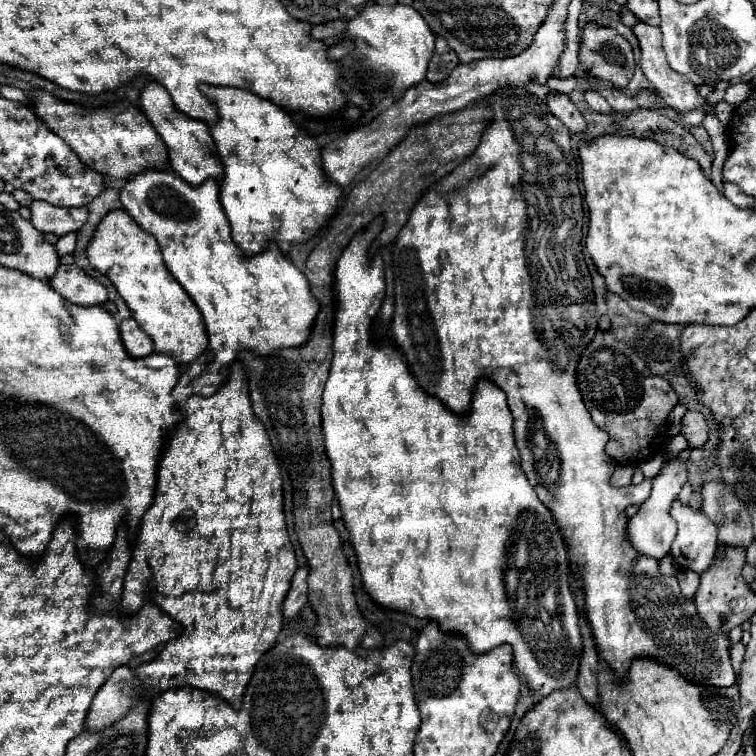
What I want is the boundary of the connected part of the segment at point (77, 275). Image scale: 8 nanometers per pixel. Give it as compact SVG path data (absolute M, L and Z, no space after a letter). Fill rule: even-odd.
M59 265L47 283L75 305L103 305L107 301L107 289L77 265Z

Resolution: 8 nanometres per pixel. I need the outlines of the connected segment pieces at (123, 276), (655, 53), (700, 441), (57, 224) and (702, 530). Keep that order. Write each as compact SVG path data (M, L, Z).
M119 209L103 217L87 249L87 257L95 269L113 281L131 315L151 337L155 351L169 353L177 363L193 363L207 349L207 333L197 305L165 267L155 237L143 231L129 213Z
M637 23L633 27L633 33L637 35L639 39L639 47L641 47L641 69L645 73L645 77L653 83L655 91L659 93L659 97L667 103L667 107L675 109L677 113L685 113L685 111L693 111L693 109L703 109L705 113L715 113L719 117L719 121L723 125L727 125L727 121L731 121L731 113L733 113L733 107L725 101L719 101L717 105L709 105L709 101L705 97L701 97L697 93L697 87L687 81L683 75L675 73L669 65L667 65L667 59L665 59L665 53L663 53L663 47L661 47L661 29L659 27L649 27L645 23Z
M689 411L683 417L683 429L681 435L685 435L689 439L691 447L703 447L707 443L707 417L701 411Z
M33 201L31 223L41 233L55 233L59 237L83 227L89 217L87 209L59 209L47 201Z
M679 499L673 501L671 505L671 517L677 521L677 537L671 545L671 555L677 563L679 571L695 571L697 575L701 575L713 561L715 549L717 549L717 529L711 523L711 519L707 515L703 515L701 511L681 503Z

